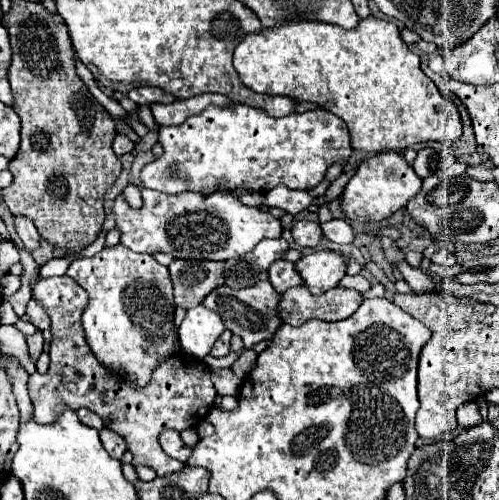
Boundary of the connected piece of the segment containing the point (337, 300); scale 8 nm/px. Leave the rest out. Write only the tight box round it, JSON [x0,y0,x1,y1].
[279,285,363,327]

